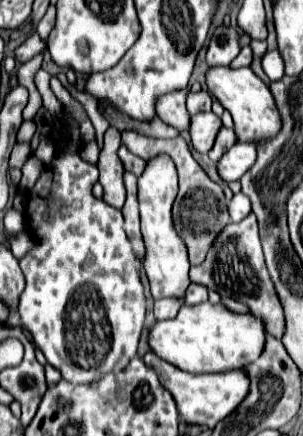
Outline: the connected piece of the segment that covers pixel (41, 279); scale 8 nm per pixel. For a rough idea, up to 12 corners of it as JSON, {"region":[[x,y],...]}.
{"region":[[63,130],[27,194],[23,326],[63,380],[135,358],[121,210]]}

